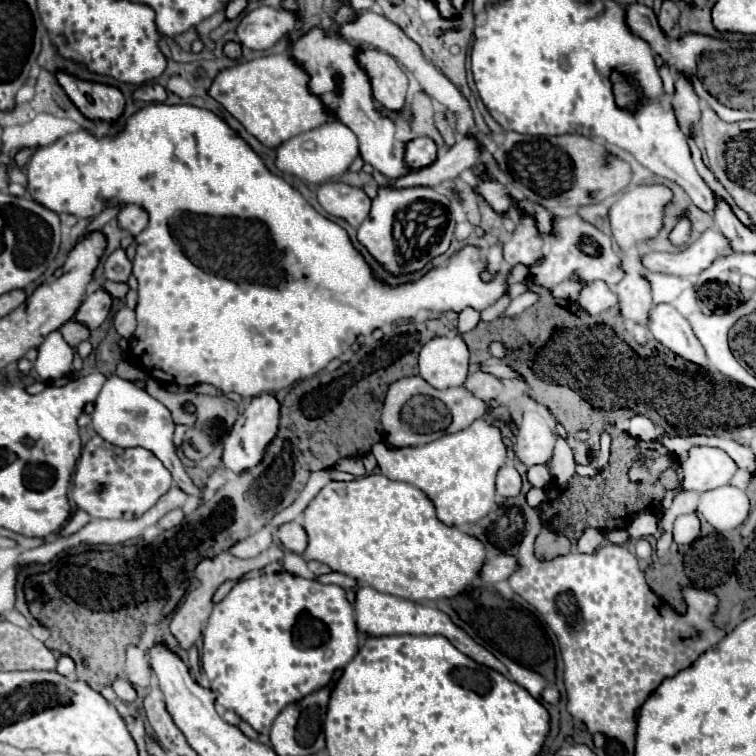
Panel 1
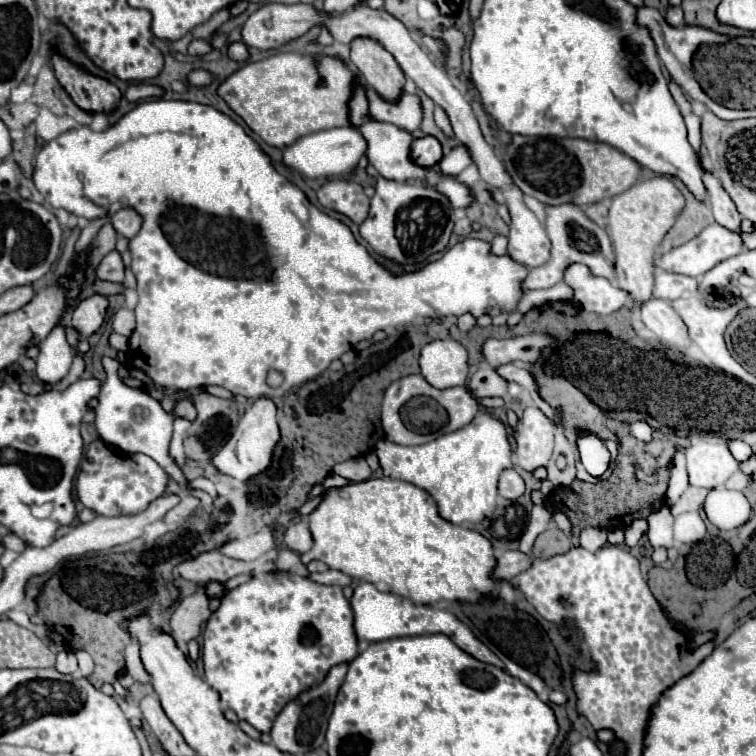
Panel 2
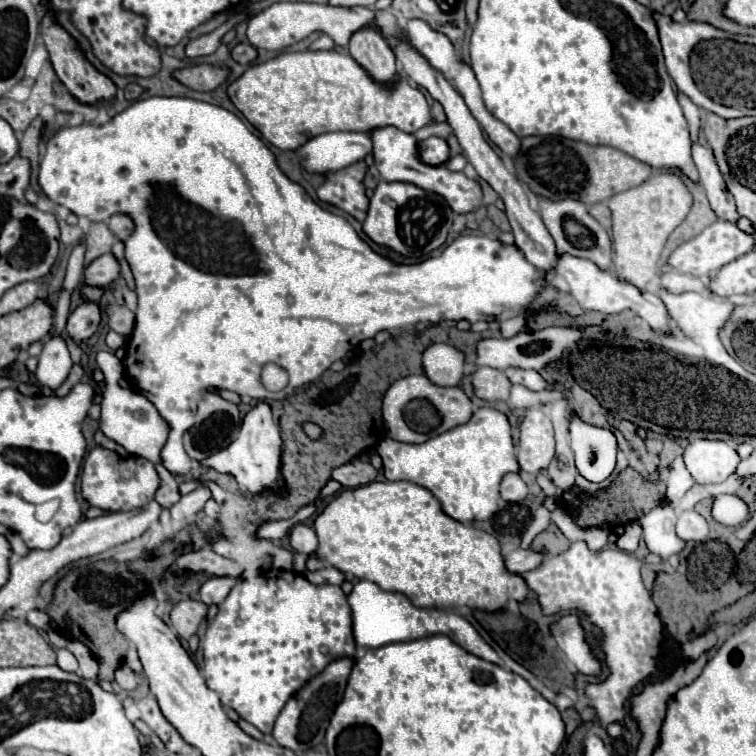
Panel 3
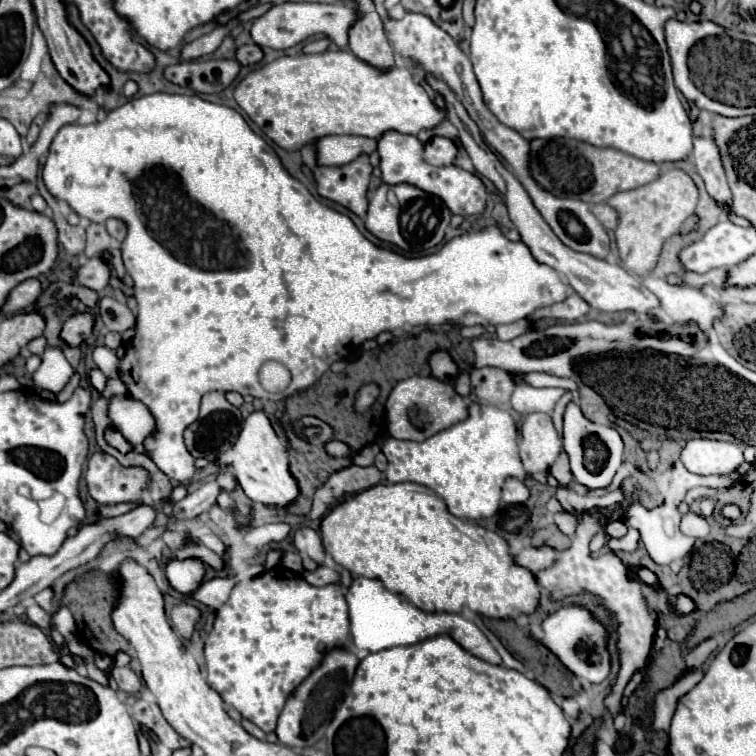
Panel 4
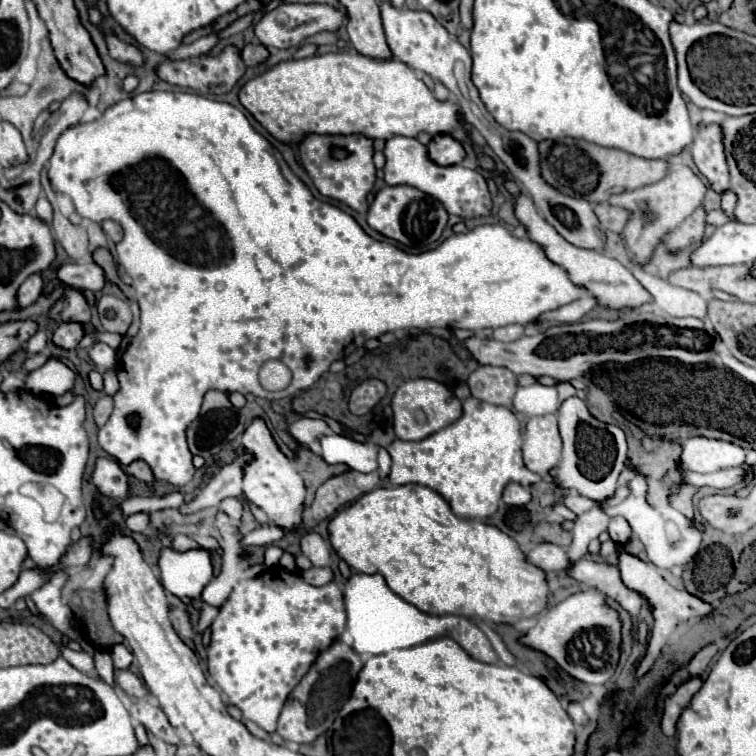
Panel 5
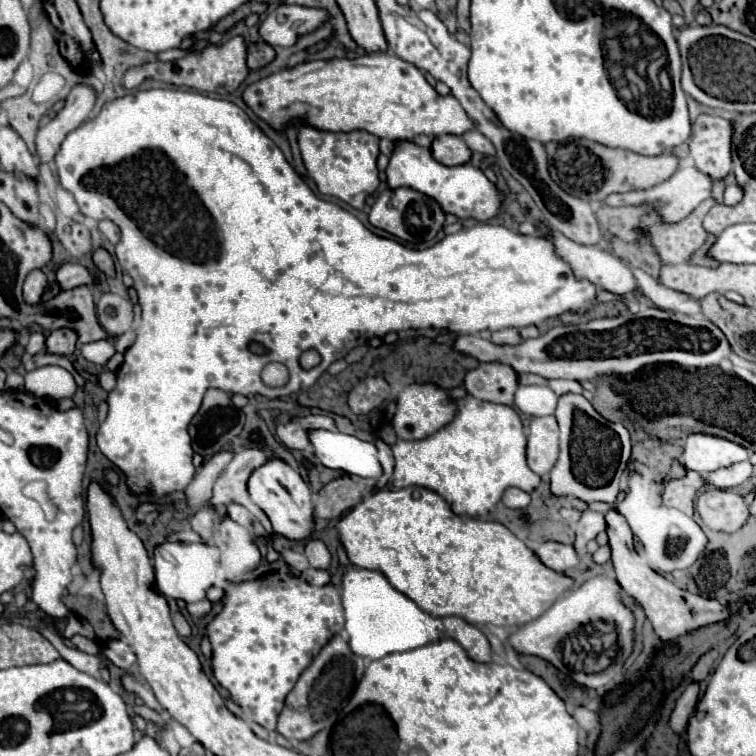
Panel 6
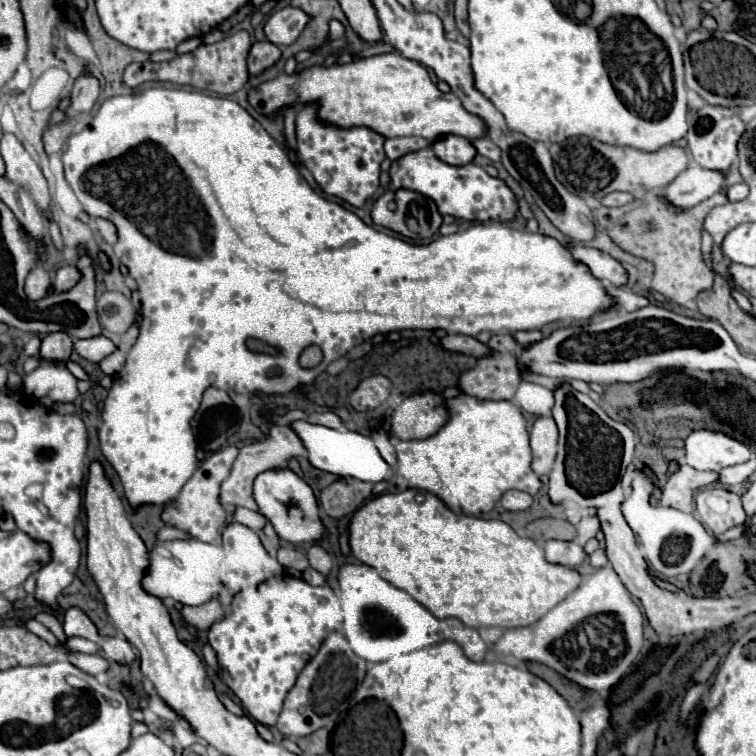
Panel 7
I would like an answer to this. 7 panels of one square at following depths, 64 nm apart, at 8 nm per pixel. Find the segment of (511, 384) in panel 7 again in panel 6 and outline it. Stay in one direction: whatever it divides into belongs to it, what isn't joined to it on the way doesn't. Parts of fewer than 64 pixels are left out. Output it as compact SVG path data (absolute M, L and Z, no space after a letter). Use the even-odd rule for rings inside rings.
M504 328L504 330L498 330L498 332L492 332L492 338L490 338L494 344L518 344L522 338L518 334L516 328ZM480 362L464 376L464 388L470 396L496 404L514 404L518 374L500 362Z

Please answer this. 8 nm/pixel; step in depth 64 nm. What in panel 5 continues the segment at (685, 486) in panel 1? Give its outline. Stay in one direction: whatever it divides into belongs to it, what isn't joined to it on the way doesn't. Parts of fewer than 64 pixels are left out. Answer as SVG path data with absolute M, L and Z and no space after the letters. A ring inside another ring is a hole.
M694 436L684 444L680 466L690 472L716 472L740 466L746 460L746 450L732 442Z

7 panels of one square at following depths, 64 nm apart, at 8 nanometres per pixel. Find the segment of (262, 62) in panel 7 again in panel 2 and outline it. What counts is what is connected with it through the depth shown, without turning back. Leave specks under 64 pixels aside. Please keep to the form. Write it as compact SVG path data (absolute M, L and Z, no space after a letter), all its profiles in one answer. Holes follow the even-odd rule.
M234 42L234 44L230 44L230 48L228 48L228 56L230 56L232 60L236 60L236 62L246 62L246 60L250 58L250 52L248 52L248 46L246 46L246 44Z

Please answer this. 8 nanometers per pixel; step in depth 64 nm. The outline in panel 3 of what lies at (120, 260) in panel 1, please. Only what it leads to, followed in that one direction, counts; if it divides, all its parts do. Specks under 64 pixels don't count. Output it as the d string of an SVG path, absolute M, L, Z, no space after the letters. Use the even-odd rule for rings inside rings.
M112 254L98 256L92 260L92 264L84 270L84 284L96 286L96 288L106 288L120 276L120 264Z

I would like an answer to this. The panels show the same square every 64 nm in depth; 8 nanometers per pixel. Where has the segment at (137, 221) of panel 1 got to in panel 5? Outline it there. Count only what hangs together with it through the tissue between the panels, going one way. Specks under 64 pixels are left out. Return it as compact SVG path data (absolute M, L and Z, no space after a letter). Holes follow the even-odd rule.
M104 220L102 222L102 230L106 232L106 236L112 240L112 242L120 242L122 240L122 228L120 228L120 224L116 224L114 220Z

